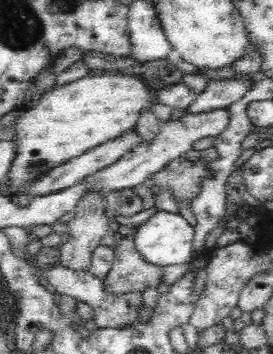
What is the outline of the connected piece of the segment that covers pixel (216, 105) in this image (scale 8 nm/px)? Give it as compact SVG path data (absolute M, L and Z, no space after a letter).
M244 79L211 80L197 99L185 109L185 114L198 114L210 112L216 109L226 109L235 101L239 101L252 83Z

